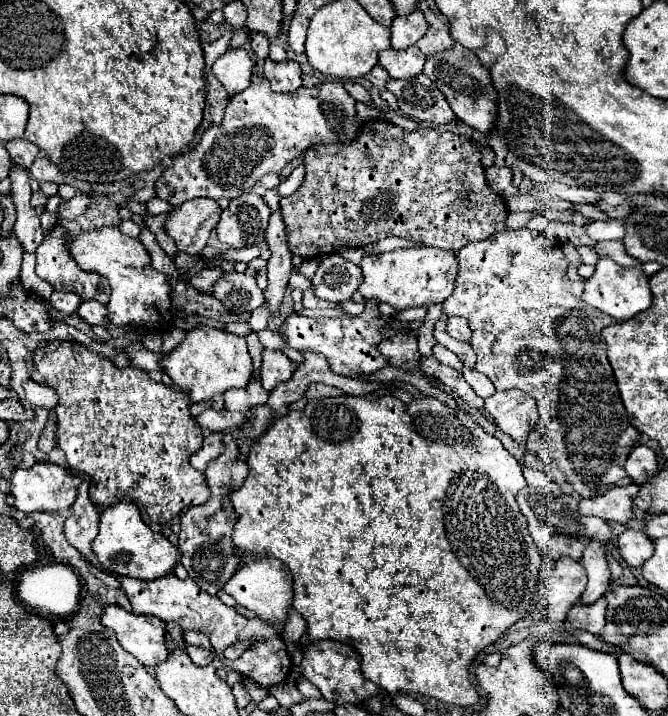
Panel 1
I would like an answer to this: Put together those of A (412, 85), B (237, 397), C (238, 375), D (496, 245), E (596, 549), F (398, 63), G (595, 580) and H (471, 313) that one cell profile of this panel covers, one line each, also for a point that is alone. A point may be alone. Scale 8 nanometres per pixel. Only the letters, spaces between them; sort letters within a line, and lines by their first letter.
A
B
C
D H
E G
F

